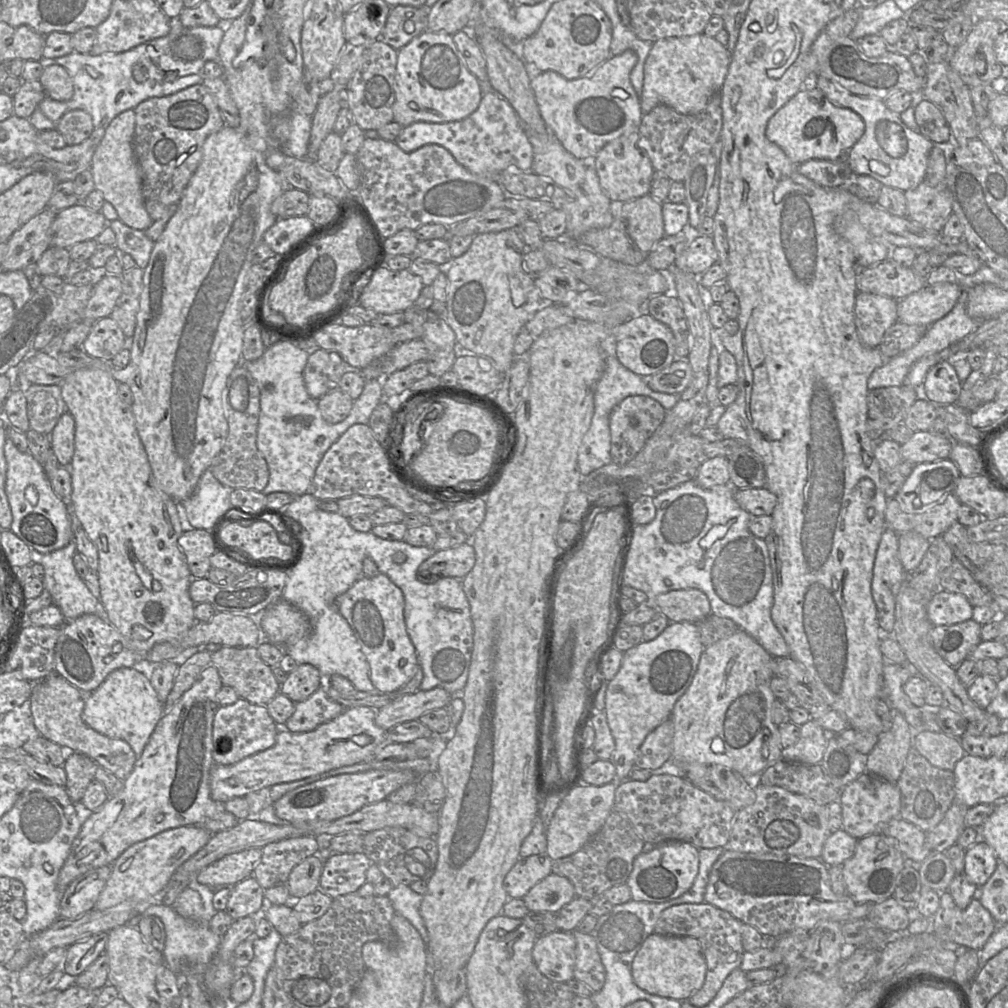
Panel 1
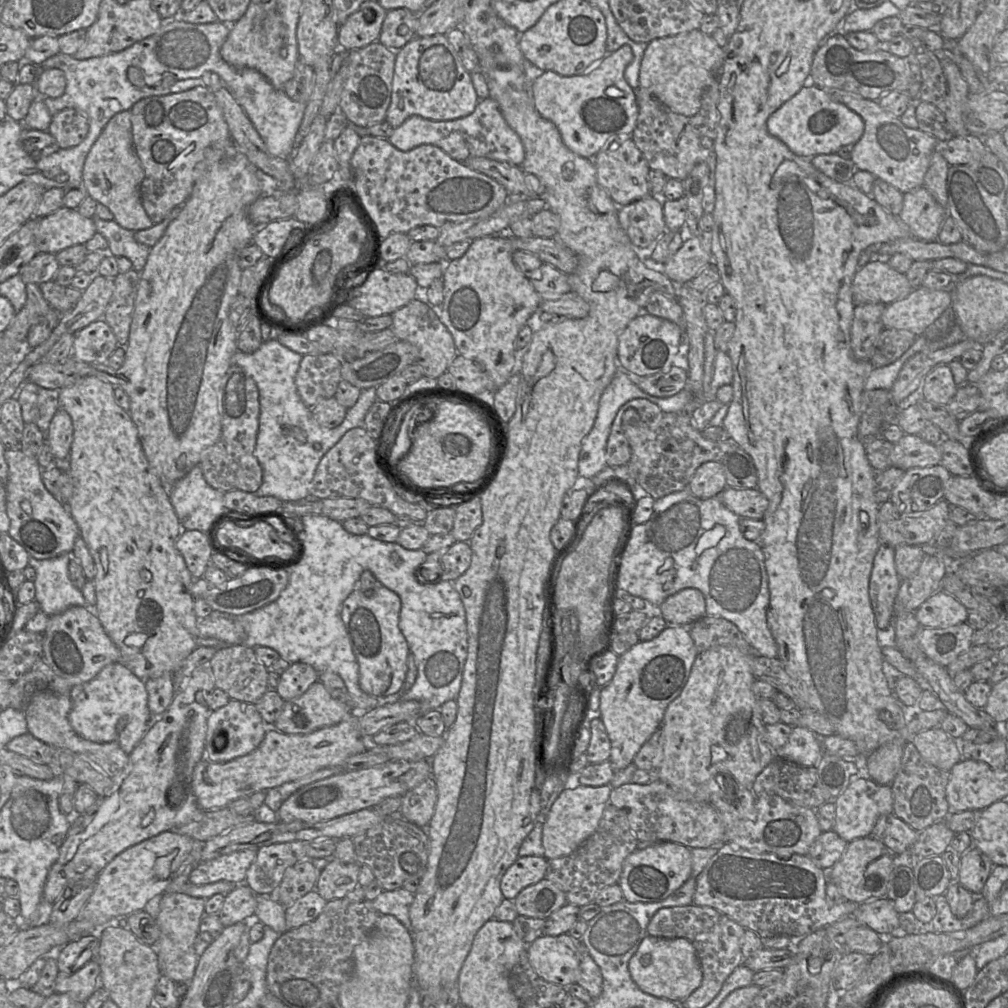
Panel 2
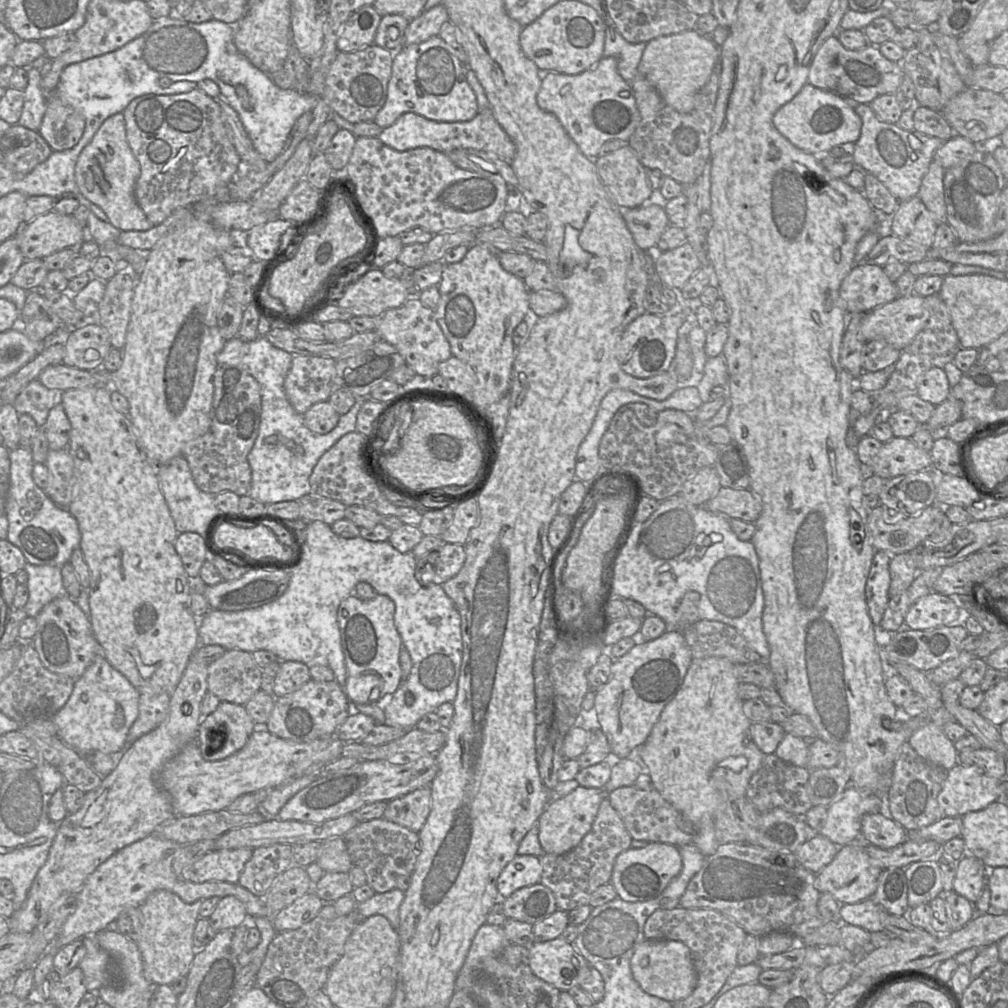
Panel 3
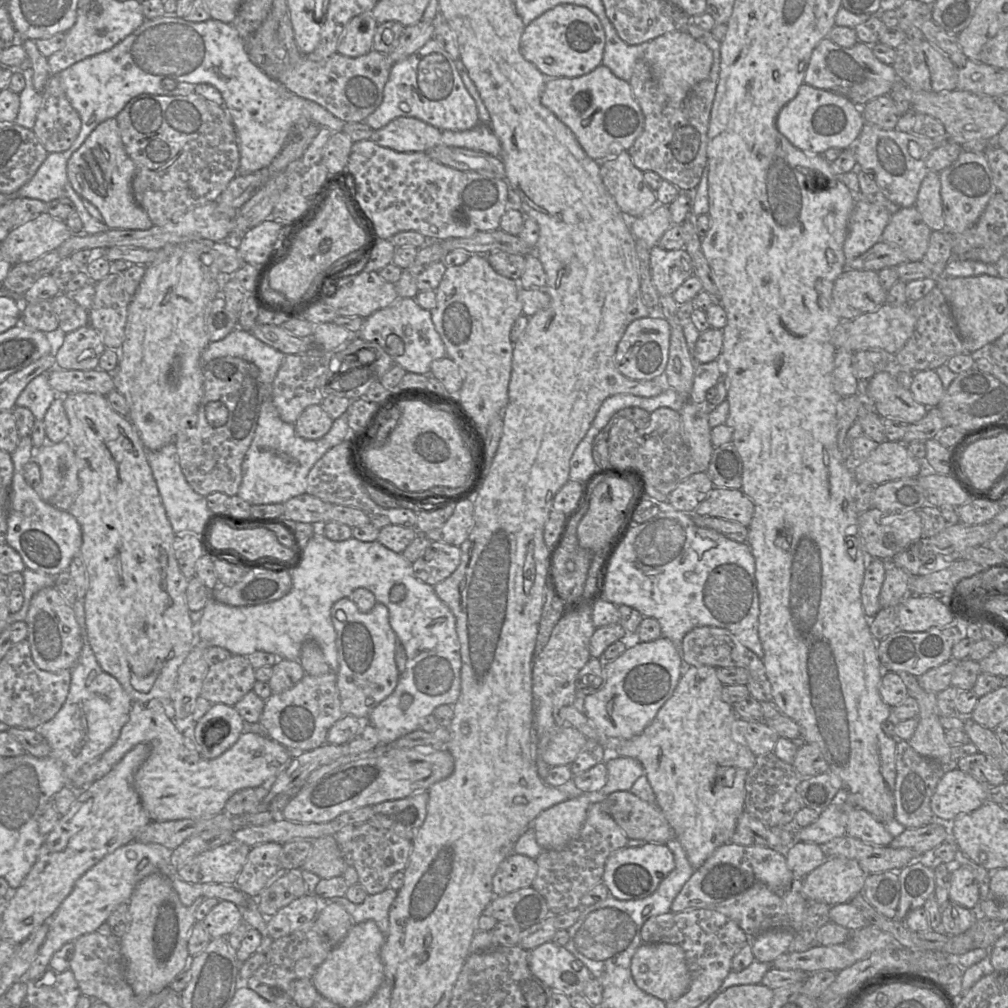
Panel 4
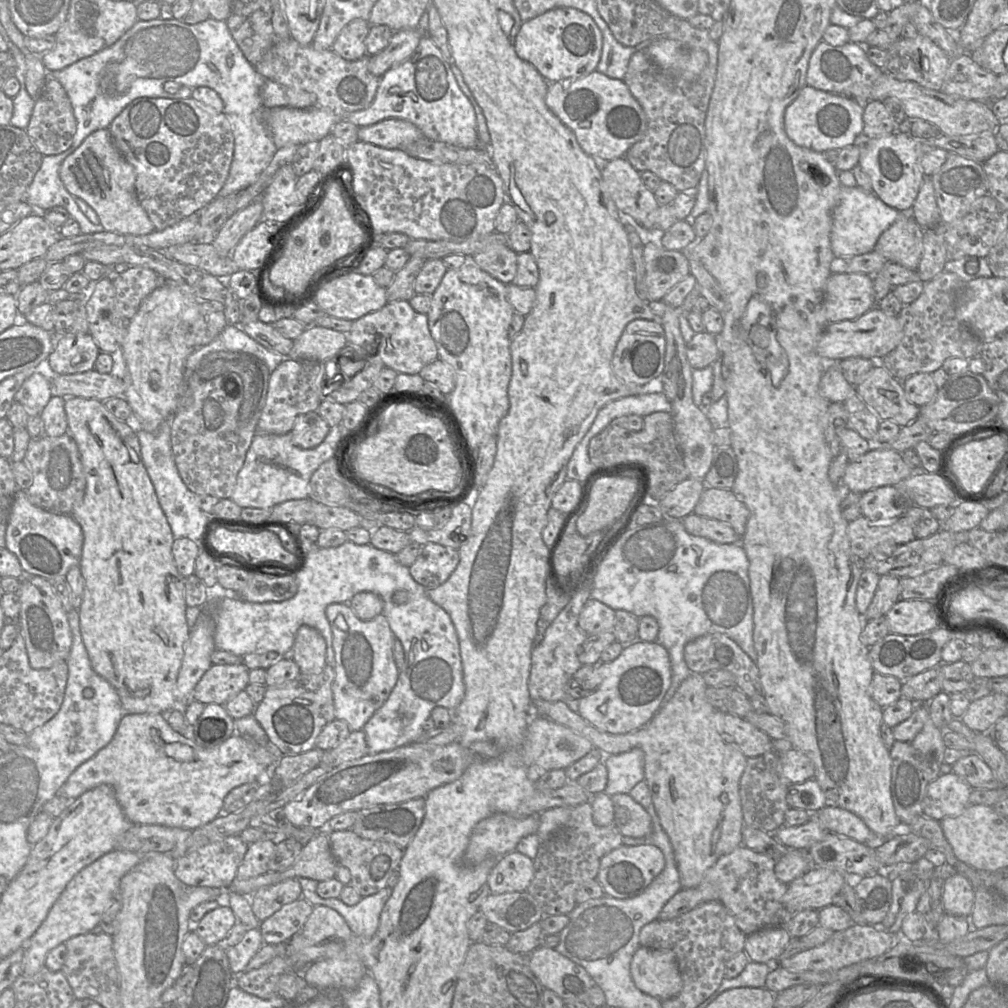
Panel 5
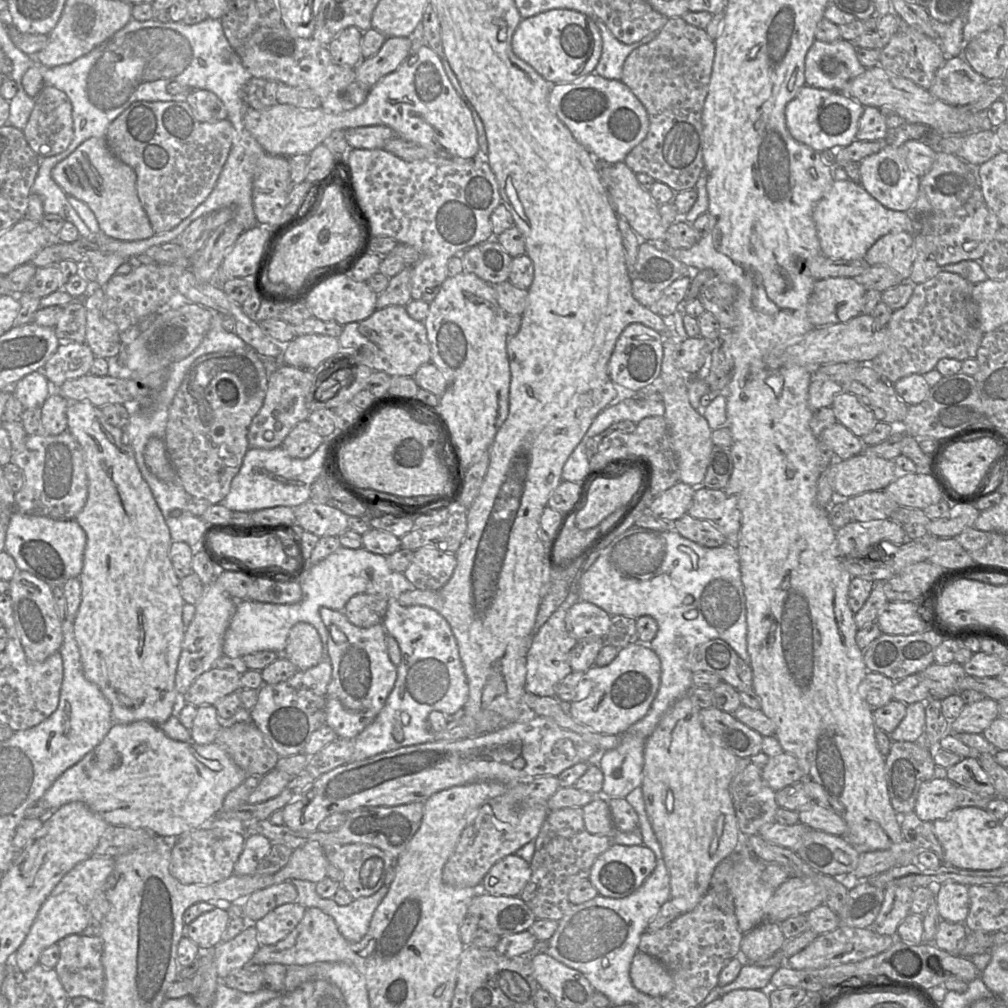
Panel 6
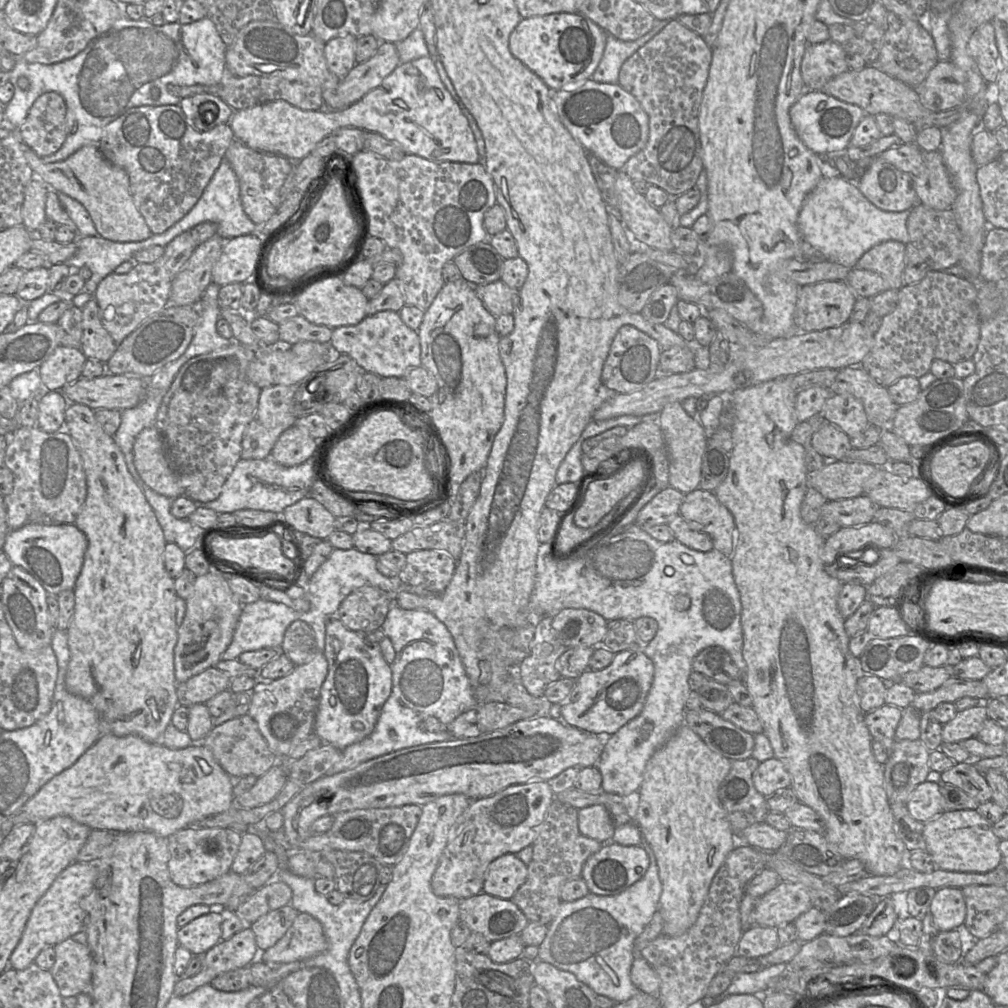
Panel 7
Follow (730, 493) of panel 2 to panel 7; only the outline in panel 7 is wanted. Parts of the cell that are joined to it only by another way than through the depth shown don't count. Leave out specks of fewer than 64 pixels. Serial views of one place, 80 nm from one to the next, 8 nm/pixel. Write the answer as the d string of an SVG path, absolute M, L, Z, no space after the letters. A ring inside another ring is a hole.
M695 489L685 495L679 514L698 523L713 541L714 550L731 557L735 549L737 528L731 512L712 491Z

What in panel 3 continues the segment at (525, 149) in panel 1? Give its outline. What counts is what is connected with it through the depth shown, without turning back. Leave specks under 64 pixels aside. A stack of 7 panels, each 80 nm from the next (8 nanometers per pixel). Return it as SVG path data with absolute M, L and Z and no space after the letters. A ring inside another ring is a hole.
M489 108L480 110L473 119L464 122L437 122L415 113L406 113L390 127L383 128L378 139L400 152L422 147L443 153L458 149L474 149L494 153L506 162L511 162L516 153L514 143L496 122Z

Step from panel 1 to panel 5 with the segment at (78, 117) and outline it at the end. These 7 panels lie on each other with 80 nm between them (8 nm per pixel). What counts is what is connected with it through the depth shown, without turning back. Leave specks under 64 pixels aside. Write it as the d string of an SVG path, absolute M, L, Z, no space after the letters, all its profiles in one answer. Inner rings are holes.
M48 76L46 79L41 93L36 98L29 124L25 130L43 156L58 155L72 145L77 131L77 121L65 89L55 78Z

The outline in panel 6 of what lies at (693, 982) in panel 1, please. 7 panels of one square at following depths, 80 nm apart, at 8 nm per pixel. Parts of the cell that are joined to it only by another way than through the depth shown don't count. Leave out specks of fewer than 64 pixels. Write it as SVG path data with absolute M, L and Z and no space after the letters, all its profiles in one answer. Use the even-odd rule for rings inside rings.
M641 951L633 957L630 978L636 989L657 999L664 997L674 986L667 968L658 959Z

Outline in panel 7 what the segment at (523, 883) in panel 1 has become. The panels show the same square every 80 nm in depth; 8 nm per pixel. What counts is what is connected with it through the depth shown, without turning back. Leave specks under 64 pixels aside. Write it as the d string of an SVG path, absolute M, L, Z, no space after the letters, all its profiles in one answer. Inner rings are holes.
M503 854L490 863L483 891L501 899L511 899L526 881L528 867L515 854Z

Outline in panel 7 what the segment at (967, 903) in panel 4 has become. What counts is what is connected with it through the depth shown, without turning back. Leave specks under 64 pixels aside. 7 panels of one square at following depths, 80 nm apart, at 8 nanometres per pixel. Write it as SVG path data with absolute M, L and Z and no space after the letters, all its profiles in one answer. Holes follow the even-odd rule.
M944 887L936 890L929 912L938 932L950 931L964 923L966 903L957 887Z

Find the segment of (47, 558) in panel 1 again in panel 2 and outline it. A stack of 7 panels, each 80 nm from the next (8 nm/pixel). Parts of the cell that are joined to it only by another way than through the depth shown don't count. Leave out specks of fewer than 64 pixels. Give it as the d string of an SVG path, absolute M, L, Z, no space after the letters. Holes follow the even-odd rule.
M73 550L46 560L39 560L29 556L28 565L36 572L36 577L33 581L36 590L35 600L40 605L40 611L48 616L60 614L73 606L87 607L82 591L74 587L69 579L68 566L71 559L74 559Z

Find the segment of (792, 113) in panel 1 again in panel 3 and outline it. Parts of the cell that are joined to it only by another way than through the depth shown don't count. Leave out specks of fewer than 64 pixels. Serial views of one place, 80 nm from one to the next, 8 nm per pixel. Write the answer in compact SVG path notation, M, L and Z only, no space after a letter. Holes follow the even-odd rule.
M808 82L774 113L772 123L792 145L818 157L827 154L835 146L847 142L855 143L862 128L860 116L843 96L817 88Z

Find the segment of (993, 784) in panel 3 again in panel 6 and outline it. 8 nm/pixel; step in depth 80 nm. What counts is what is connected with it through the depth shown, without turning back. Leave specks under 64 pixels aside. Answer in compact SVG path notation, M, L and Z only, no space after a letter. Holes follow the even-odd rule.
M933 778L920 787L914 813L922 821L944 818L957 807L957 786L948 778Z

